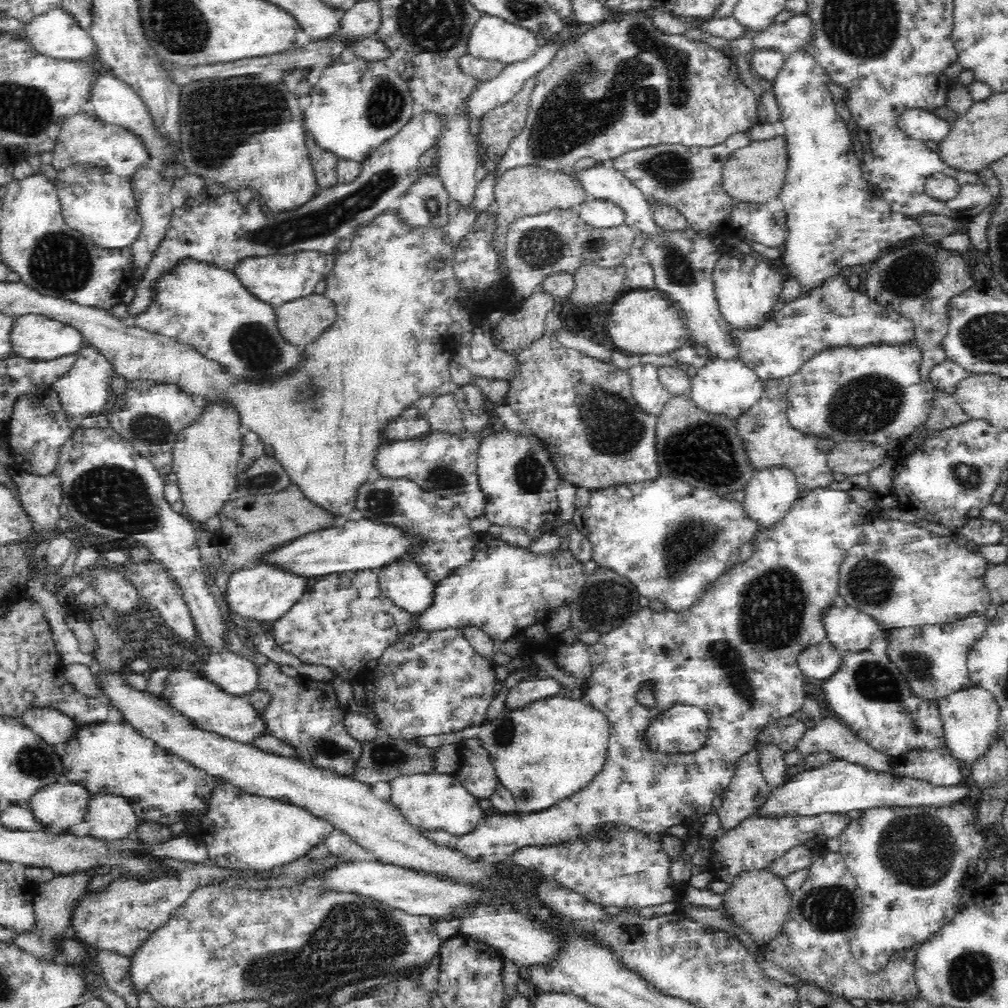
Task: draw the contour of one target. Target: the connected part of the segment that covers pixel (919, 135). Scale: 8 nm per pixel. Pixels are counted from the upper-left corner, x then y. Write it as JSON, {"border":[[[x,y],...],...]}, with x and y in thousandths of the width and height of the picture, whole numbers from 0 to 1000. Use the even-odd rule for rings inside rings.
{"border":[[[898,107],[888,115],[888,126],[906,138],[932,142],[942,131],[943,122],[921,107]]]}

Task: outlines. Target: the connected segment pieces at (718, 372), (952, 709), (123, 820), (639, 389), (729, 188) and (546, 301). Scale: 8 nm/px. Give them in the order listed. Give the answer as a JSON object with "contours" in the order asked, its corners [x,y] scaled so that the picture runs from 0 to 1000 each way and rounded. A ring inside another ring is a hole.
{"contours":[[[[701,353],[700,361],[686,375],[685,394],[698,406],[732,414],[758,389],[758,378],[734,354]]],[[[962,680],[958,684],[942,687],[930,693],[938,735],[944,750],[954,760],[960,760],[970,752],[989,730],[992,700],[982,685]]],[[[94,786],[81,816],[71,822],[75,829],[119,833],[135,824],[140,815],[133,799],[124,790],[112,786]]],[[[645,360],[628,361],[622,365],[629,397],[639,408],[655,413],[665,391],[654,378],[652,364]]],[[[774,129],[766,137],[746,140],[728,150],[716,171],[718,188],[731,200],[759,203],[763,198],[773,194],[780,179],[780,173],[782,173],[782,163],[784,163],[782,136]]],[[[534,286],[526,296],[515,300],[515,304],[500,316],[496,327],[488,326],[491,342],[500,349],[520,343],[528,339],[534,332],[541,329],[541,310],[549,307],[552,302],[552,293],[546,289]],[[499,337],[500,342],[494,340]]]]}

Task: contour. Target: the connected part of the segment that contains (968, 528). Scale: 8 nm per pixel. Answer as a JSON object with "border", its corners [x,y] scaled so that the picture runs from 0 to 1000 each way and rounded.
{"border":[[[972,511],[959,514],[946,532],[963,536],[970,541],[981,541],[992,539],[996,530],[996,525],[990,517]]]}

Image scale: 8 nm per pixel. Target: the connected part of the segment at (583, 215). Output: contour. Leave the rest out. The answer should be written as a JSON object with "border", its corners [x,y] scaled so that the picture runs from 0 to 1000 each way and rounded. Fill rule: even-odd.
{"border":[[[581,195],[570,207],[574,216],[585,225],[607,226],[619,221],[617,208],[603,198]]]}

